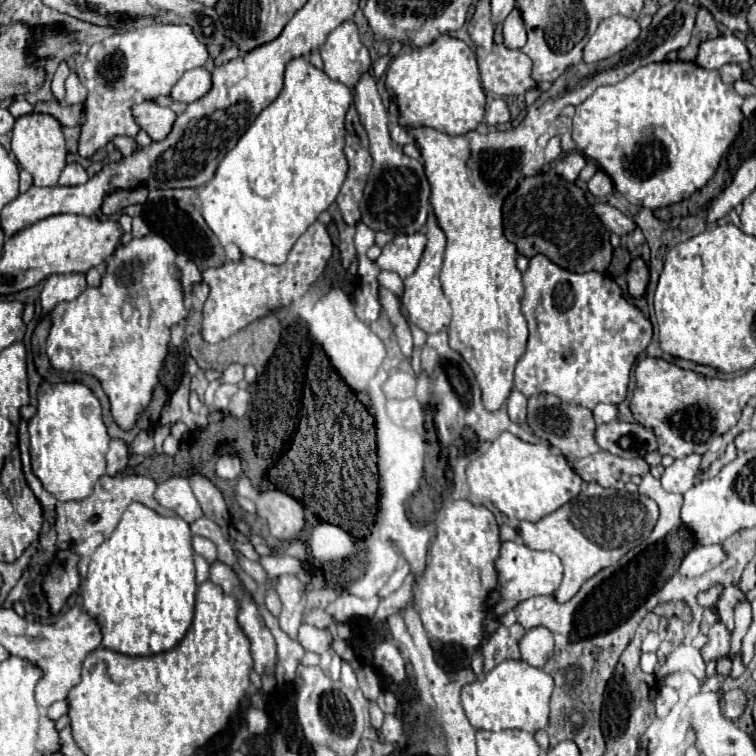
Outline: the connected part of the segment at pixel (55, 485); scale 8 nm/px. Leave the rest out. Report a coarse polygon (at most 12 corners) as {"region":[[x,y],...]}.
{"region":[[42,382],[28,422],[32,472],[84,500],[110,438],[84,384]]}

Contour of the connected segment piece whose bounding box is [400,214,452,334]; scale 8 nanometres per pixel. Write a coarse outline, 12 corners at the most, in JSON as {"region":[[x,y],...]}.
{"region":[[430,214],[426,250],[404,278],[402,306],[426,334],[446,330],[440,286],[446,236]]}

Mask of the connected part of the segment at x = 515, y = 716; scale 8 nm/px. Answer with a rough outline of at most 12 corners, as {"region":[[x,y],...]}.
{"region":[[504,660],[462,688],[478,730],[548,726],[554,680]]}

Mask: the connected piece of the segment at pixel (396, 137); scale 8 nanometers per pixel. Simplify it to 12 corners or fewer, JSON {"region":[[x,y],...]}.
{"region":[[390,122],[390,136],[396,144],[414,144],[414,136],[398,122]]}

